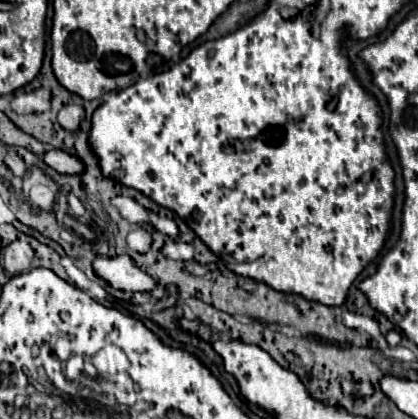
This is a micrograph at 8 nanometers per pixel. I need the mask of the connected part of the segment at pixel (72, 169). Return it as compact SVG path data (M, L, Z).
M61 149L45 151L43 161L45 161L45 165L49 165L51 169L55 169L57 173L71 173L71 175L73 175L73 173L81 173L81 171L83 171L83 163L81 163L77 157L69 155L69 153L61 151Z

